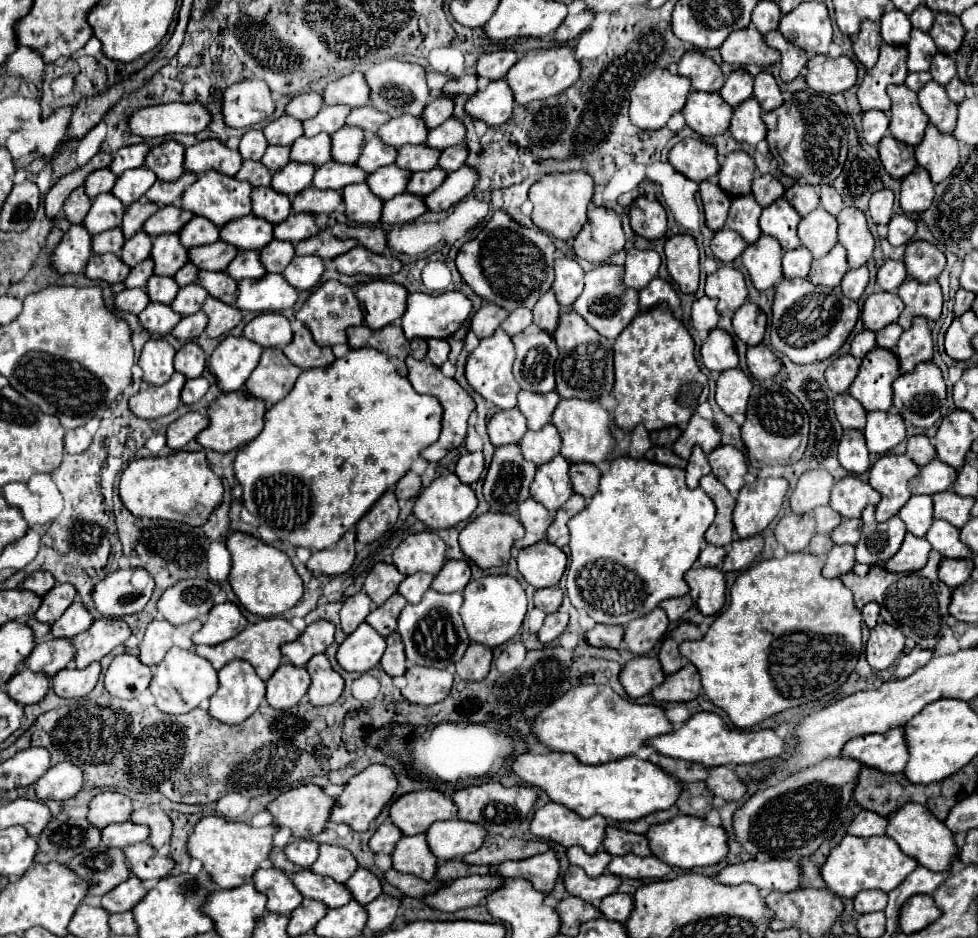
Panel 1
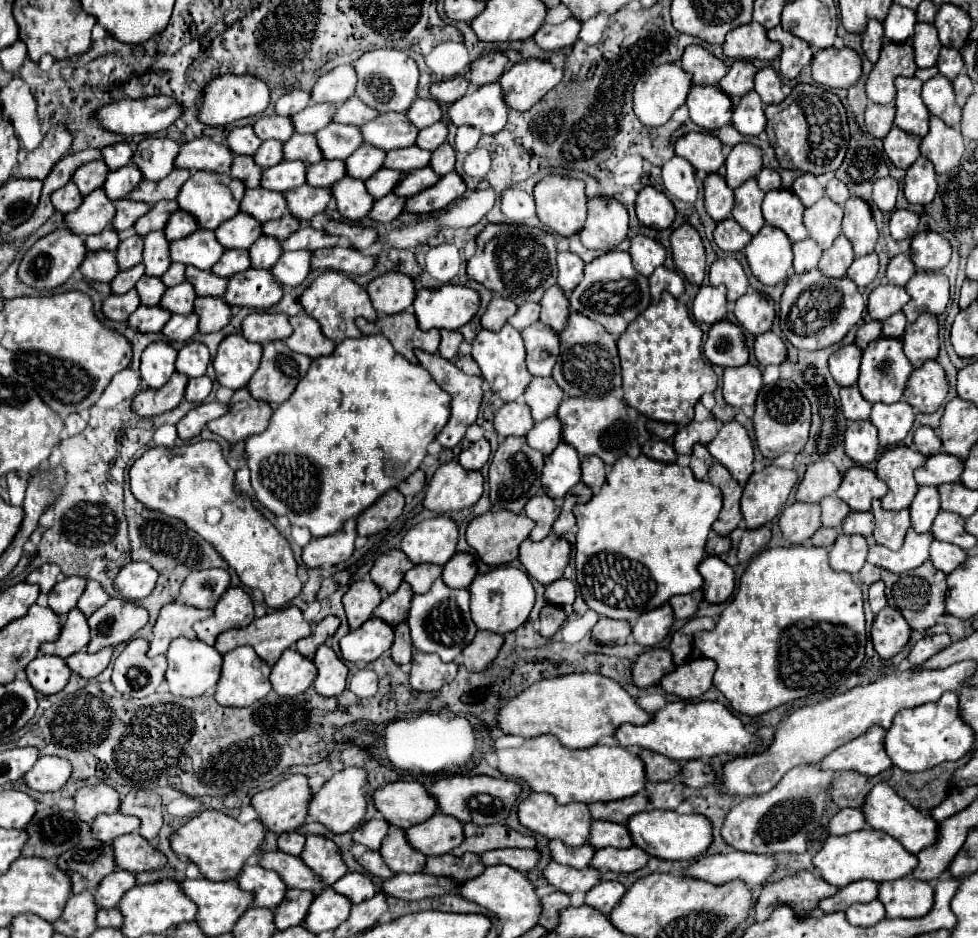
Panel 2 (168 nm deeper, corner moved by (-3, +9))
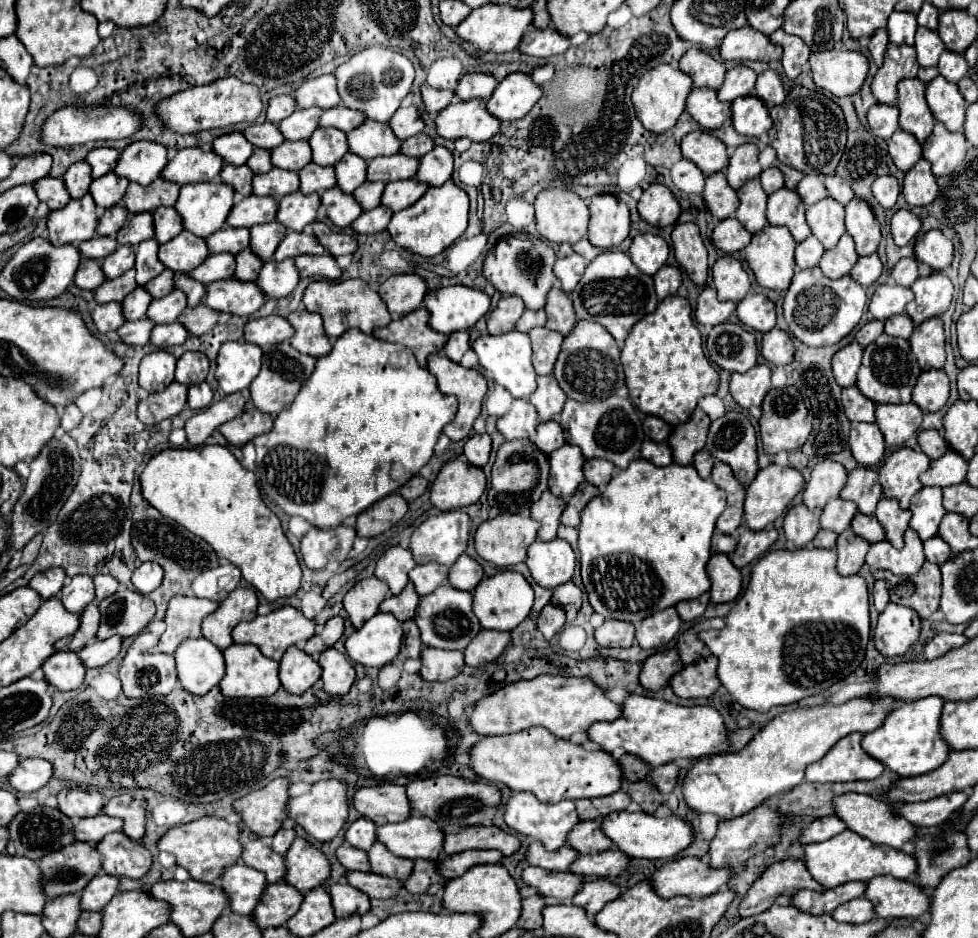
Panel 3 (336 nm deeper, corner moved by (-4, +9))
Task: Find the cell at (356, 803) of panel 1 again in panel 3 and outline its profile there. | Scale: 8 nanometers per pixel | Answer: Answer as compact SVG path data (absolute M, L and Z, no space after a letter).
M337 779L319 781L311 787L309 793L303 793L295 799L287 801L285 813L289 819L293 819L297 825L301 825L313 839L317 841L331 841L347 823L347 793L345 785Z

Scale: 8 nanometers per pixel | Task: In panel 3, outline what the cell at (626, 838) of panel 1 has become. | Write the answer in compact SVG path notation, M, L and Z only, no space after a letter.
M579 821L569 831L567 845L577 853L599 853L613 847L613 843L599 831L599 821Z

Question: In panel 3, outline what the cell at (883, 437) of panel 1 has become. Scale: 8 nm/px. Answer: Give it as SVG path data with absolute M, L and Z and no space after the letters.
M915 403L903 405L877 405L877 425L891 447L901 447L911 435L917 433L923 413Z

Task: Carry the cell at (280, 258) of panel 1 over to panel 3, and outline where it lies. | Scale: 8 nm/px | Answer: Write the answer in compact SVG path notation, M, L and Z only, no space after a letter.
M249 249L235 255L235 279L239 281L255 281L259 275L259 269L263 267L261 259L255 257Z

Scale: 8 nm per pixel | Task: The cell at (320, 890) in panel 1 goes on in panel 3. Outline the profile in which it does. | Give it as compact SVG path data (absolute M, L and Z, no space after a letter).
M255 839L243 845L241 861L247 867L253 867L265 873L267 883L277 883L283 879L283 857L275 855L275 851L271 851L271 847L261 839Z

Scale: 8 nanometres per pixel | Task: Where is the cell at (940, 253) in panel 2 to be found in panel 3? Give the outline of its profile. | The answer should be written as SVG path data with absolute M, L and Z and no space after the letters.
M927 231L915 243L915 259L927 263L933 271L947 269L953 261L953 243L941 231Z

